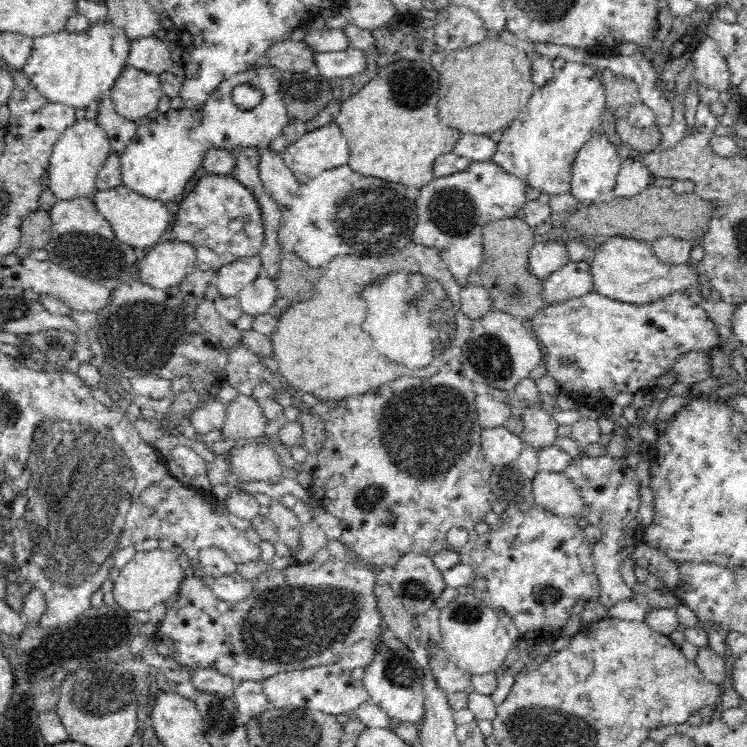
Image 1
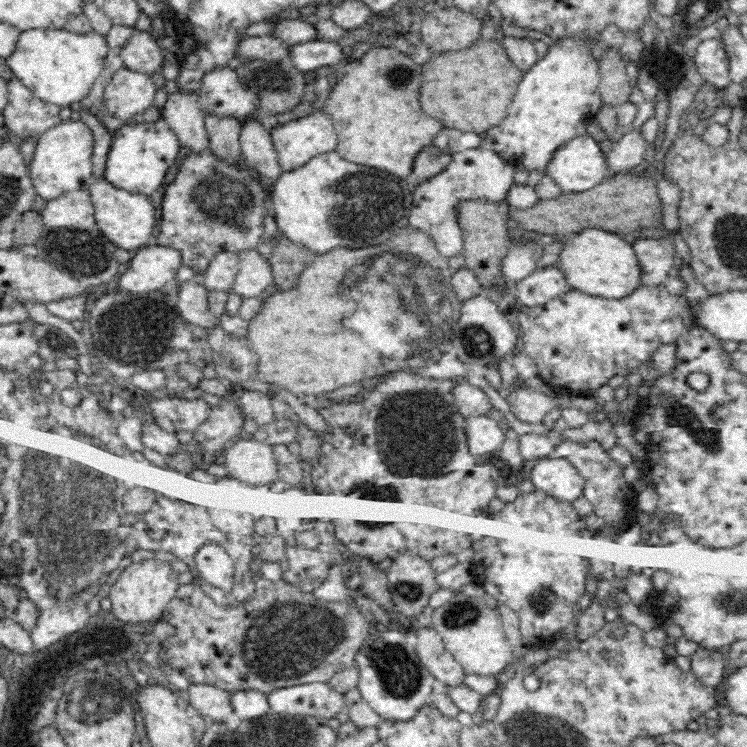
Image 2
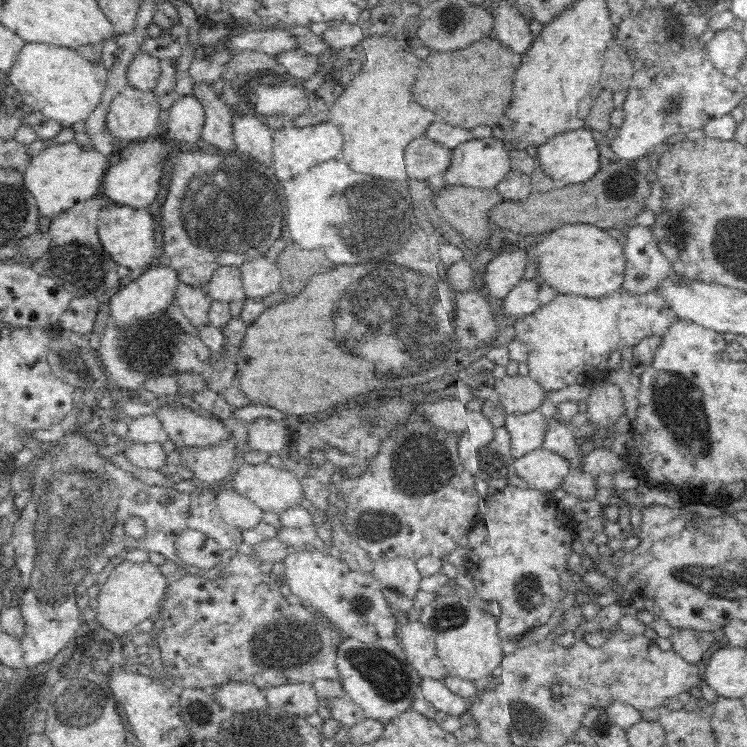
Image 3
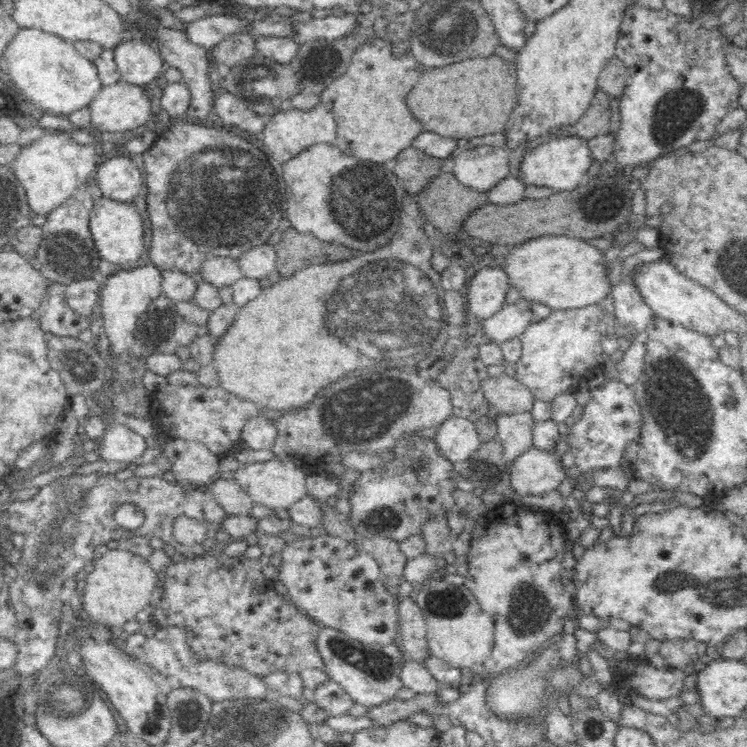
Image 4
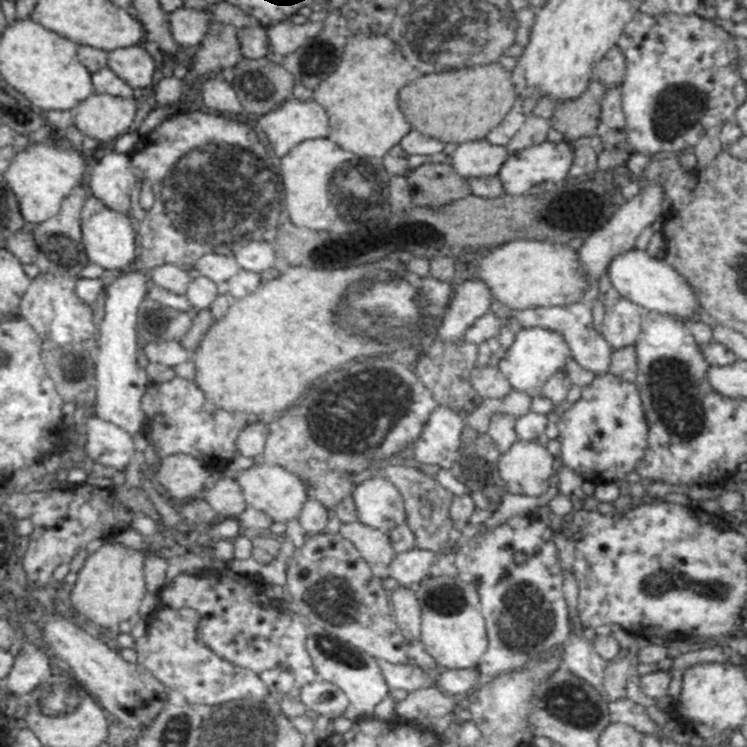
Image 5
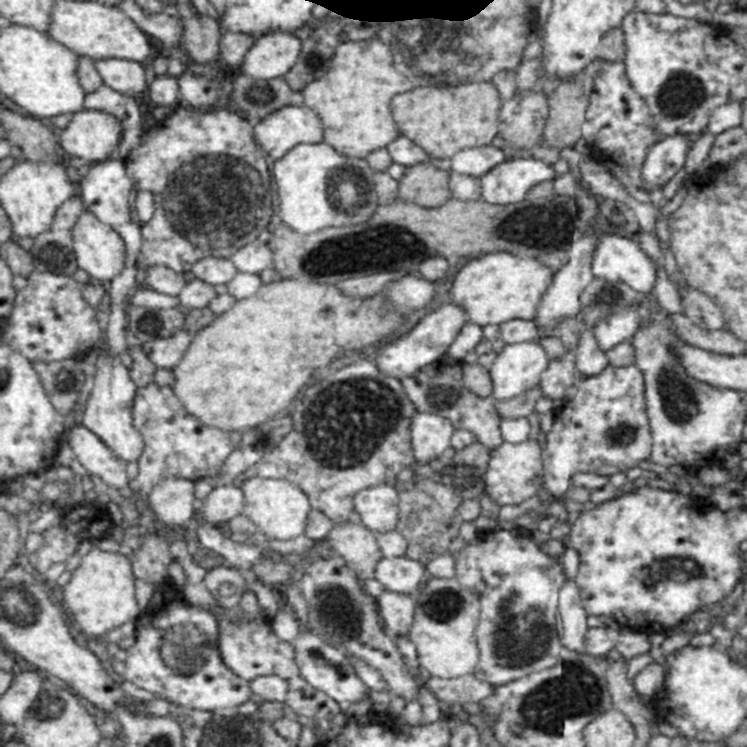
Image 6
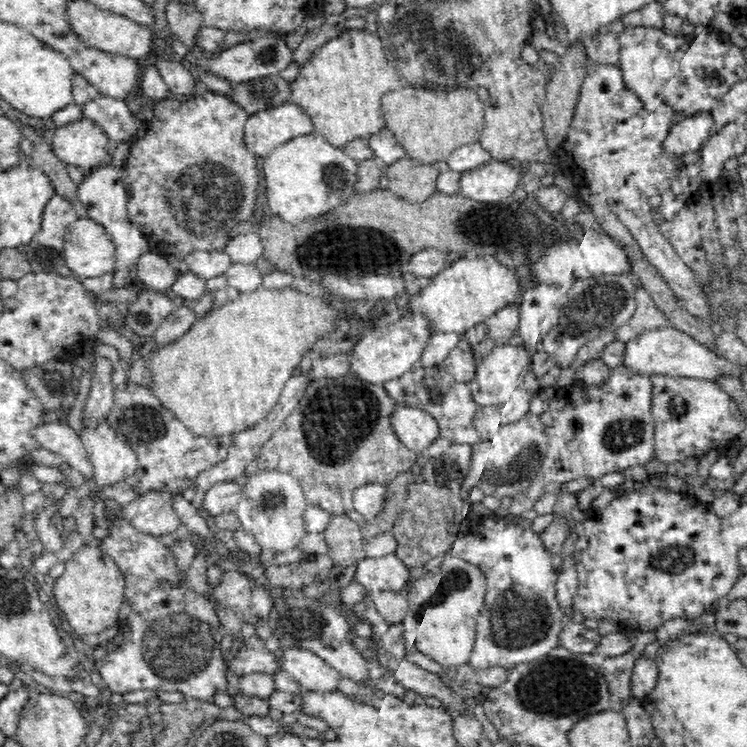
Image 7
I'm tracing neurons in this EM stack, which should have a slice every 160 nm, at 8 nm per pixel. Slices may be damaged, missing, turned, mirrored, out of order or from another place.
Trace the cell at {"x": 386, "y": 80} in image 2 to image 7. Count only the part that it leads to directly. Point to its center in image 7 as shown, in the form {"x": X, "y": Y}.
{"x": 342, "y": 87}

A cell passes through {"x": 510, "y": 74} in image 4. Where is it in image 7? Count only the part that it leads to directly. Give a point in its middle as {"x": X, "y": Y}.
{"x": 429, "y": 125}

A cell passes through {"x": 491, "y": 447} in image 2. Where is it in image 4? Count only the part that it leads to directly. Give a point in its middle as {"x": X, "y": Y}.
{"x": 459, "y": 439}

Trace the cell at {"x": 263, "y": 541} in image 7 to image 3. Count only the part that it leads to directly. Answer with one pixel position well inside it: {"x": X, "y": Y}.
{"x": 275, "y": 490}

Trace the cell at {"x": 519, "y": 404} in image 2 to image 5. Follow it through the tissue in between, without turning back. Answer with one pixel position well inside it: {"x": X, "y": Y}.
{"x": 491, "y": 383}

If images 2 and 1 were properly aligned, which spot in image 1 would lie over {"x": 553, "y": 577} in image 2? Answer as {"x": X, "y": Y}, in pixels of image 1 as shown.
{"x": 547, "y": 571}

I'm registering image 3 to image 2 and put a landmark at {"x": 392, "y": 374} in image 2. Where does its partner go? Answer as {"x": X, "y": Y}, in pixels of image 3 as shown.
{"x": 400, "y": 392}

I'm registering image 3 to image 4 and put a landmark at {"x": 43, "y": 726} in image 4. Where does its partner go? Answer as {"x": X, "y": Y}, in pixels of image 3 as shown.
{"x": 45, "y": 736}

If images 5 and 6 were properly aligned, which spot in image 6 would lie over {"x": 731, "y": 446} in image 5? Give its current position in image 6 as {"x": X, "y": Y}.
{"x": 732, "y": 437}

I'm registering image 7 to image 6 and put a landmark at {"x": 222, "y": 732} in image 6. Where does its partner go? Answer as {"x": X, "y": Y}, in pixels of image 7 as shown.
{"x": 219, "y": 731}

